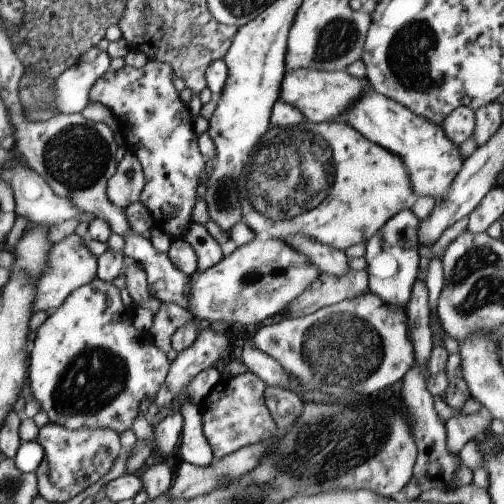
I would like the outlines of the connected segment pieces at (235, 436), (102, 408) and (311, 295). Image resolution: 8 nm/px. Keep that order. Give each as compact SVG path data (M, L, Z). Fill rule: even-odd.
M247 371L222 379L210 390L207 397L199 402L203 433L216 460L242 447L266 442L281 433L264 400L266 386L259 376Z
M96 278L72 292L38 327L29 356L27 383L29 393L48 414L49 422L70 430L110 428L122 433L132 428L140 402L156 396L169 371L166 353L156 348L151 334L138 331L132 322L132 307L124 305L118 287Z
M350 269L340 278L328 273L320 273L320 278L310 288L306 288L300 296L296 297L296 300L292 300L290 306L288 306L288 312L291 317L309 315L325 306L332 306L340 301L360 296L360 294L364 294L368 290L369 280L366 269L360 271Z

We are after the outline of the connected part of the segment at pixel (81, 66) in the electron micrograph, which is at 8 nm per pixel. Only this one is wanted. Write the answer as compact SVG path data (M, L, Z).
M92 47L54 80L54 102L60 115L91 111L88 102L91 86L110 69L108 52Z

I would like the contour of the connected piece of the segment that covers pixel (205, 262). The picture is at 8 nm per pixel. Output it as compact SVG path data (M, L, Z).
M193 222L190 224L183 239L196 252L198 272L204 272L204 270L216 266L224 258L220 244L212 238L208 230L200 223Z

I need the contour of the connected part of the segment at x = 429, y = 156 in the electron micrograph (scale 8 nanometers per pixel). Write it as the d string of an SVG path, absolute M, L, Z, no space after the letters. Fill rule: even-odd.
M372 88L364 92L364 96L360 96L360 100L356 100L356 104L352 104L352 108L343 115L364 138L388 149L388 152L396 153L403 160L416 196L432 196L435 206L442 204L464 162L459 146L446 136L442 124L416 116L409 108Z

